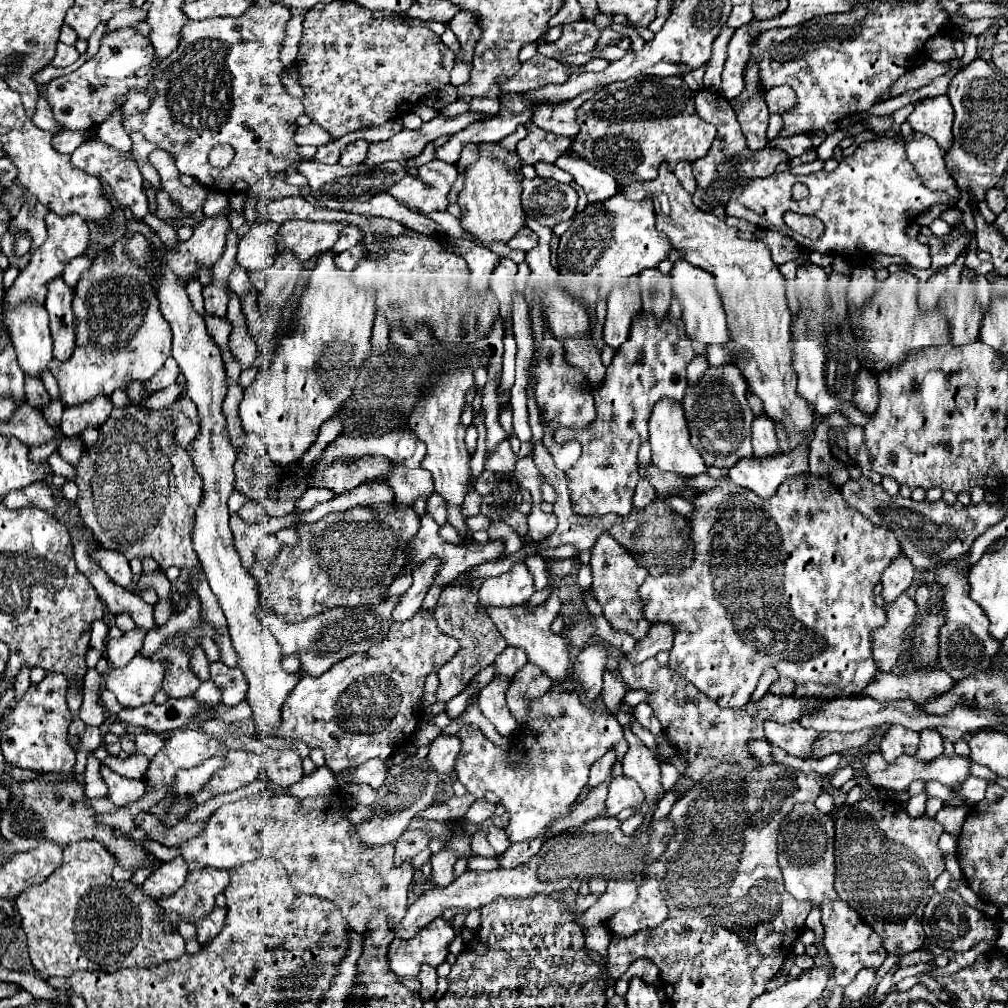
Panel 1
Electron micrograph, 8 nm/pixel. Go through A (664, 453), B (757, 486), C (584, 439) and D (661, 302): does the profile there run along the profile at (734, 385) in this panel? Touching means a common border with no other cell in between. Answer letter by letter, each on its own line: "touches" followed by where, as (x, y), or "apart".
A: touches (689, 437)
B: touches (740, 459)
C: touches (684, 393)
D: apart

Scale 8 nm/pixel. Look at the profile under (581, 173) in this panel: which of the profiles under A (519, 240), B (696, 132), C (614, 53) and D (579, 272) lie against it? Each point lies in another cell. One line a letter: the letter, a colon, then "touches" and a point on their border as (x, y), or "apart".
A: apart
B: touches (602, 169)
C: apart
D: touches (605, 199)

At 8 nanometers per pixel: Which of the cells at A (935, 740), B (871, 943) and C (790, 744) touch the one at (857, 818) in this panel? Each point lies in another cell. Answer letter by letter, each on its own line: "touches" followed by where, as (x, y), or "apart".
A: apart
B: touches (865, 923)
C: apart

